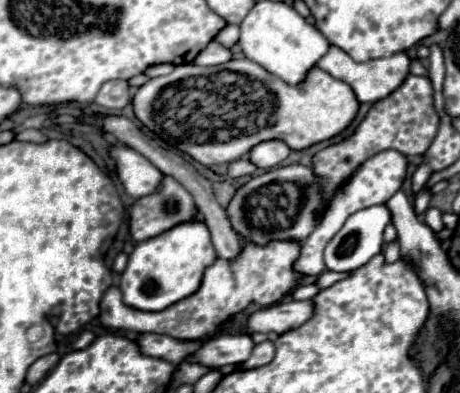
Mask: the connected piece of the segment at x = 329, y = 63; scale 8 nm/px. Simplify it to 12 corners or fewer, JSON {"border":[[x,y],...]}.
{"border":[[331,45],[317,67],[347,83],[359,103],[393,93],[409,57],[357,63]]}

